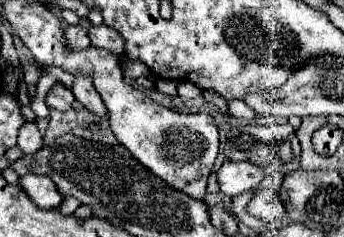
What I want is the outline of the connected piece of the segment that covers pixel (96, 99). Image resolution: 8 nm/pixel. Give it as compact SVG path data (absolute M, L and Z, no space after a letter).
M74 76L74 84L72 84L72 92L76 96L76 100L88 108L92 114L104 118L108 112L106 112L106 106L102 104L102 98L98 96L92 80L88 80L88 76Z

